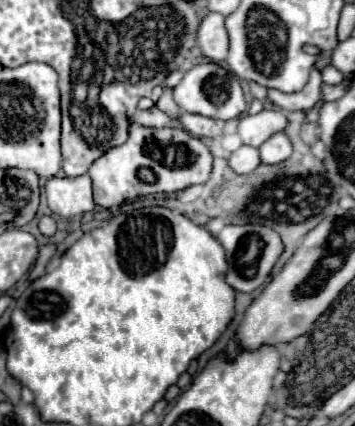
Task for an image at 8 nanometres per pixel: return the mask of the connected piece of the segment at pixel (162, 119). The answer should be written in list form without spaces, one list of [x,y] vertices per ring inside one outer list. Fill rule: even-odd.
[[[153,106],[151,110],[139,110],[135,116],[135,122],[139,122],[141,126],[151,126],[151,128],[165,128],[171,126],[171,120],[167,114],[163,114],[157,106]]]

